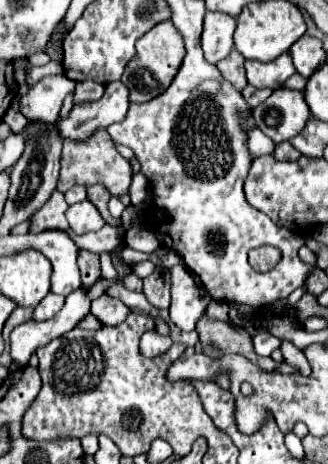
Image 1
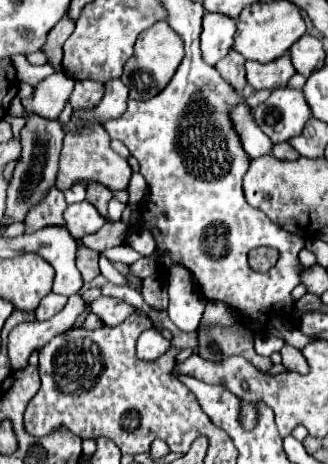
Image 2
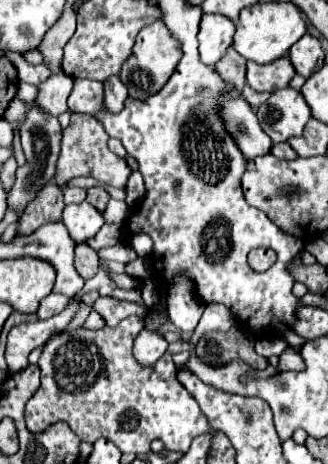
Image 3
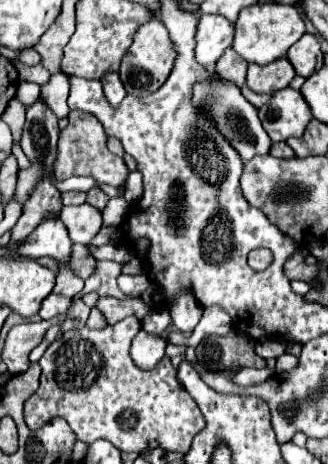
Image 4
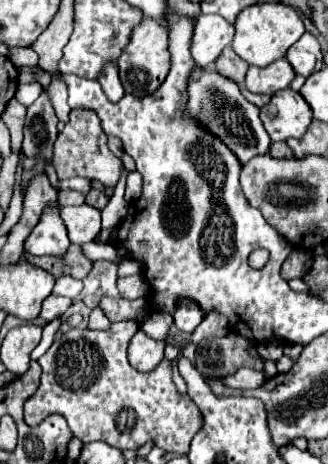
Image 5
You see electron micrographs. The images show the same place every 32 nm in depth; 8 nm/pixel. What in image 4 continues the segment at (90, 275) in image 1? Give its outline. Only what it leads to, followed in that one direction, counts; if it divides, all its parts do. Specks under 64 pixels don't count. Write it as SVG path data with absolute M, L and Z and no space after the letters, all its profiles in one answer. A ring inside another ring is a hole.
M74 244L72 248L72 268L80 278L88 278L96 270L96 258L90 254L90 248L84 244Z

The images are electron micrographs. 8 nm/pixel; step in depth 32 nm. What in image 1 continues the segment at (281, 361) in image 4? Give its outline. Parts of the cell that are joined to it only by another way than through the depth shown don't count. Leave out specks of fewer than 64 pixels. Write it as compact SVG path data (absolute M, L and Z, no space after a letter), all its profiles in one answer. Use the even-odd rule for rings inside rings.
M282 340L282 346L280 348L282 348L282 354L284 354L284 362L298 366L300 368L300 374L304 374L304 376L308 376L311 373L310 364L308 364L308 360L306 360L306 356L304 356L302 350L298 350L288 340Z

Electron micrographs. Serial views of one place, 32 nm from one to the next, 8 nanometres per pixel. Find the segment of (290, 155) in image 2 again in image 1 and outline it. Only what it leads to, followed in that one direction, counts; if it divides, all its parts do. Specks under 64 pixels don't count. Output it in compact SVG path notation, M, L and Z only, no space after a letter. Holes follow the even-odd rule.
M284 142L284 144L278 144L276 146L274 158L276 160L298 160L300 158L300 152L290 142Z

